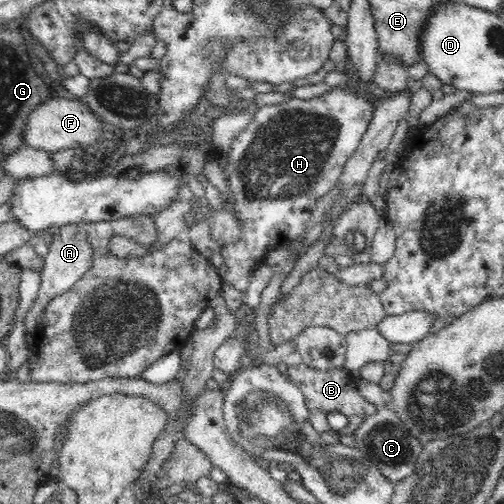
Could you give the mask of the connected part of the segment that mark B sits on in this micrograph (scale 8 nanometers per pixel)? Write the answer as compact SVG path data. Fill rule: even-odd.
M301 362L300 364L288 367L288 375L290 382L293 382L305 396L306 406L309 410L309 421L316 431L331 432L333 430L328 425L326 416L330 411L342 411L342 414L348 419L347 427L344 427L339 436L348 434L354 434L356 428L376 412L374 404L368 402L368 400L360 395L358 391L358 378L352 374L349 370L343 368L332 368L332 370L314 370L307 364Z

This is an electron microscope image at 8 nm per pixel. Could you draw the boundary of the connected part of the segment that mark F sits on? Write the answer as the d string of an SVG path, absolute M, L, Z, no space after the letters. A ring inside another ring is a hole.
M52 96L32 113L25 127L23 142L31 147L55 154L60 150L92 146L102 138L102 127L105 123L96 117L91 108L80 99L71 100Z

